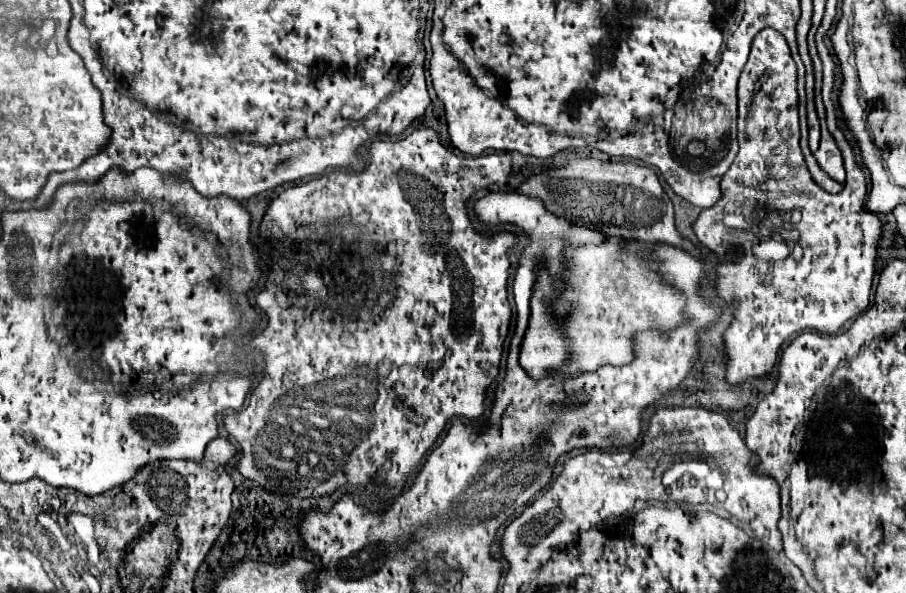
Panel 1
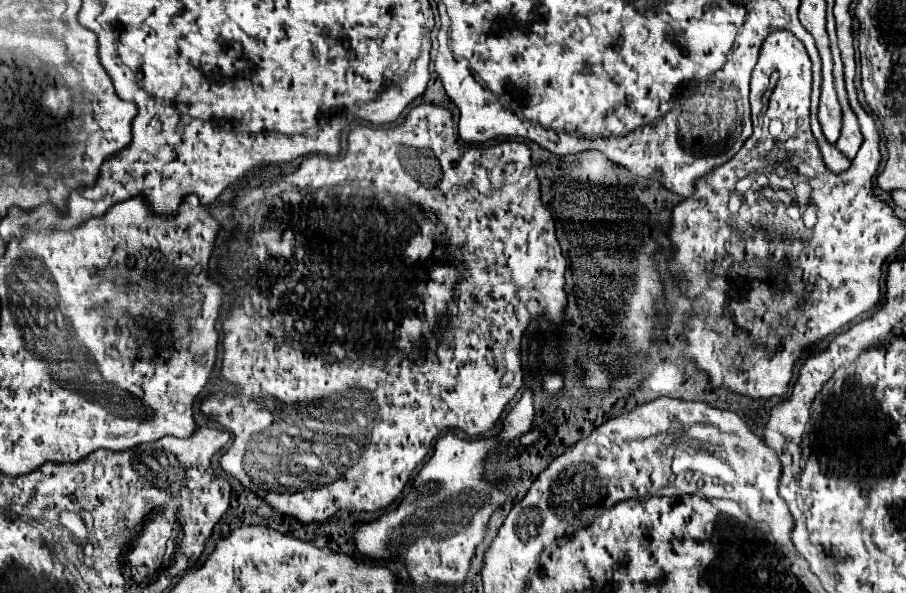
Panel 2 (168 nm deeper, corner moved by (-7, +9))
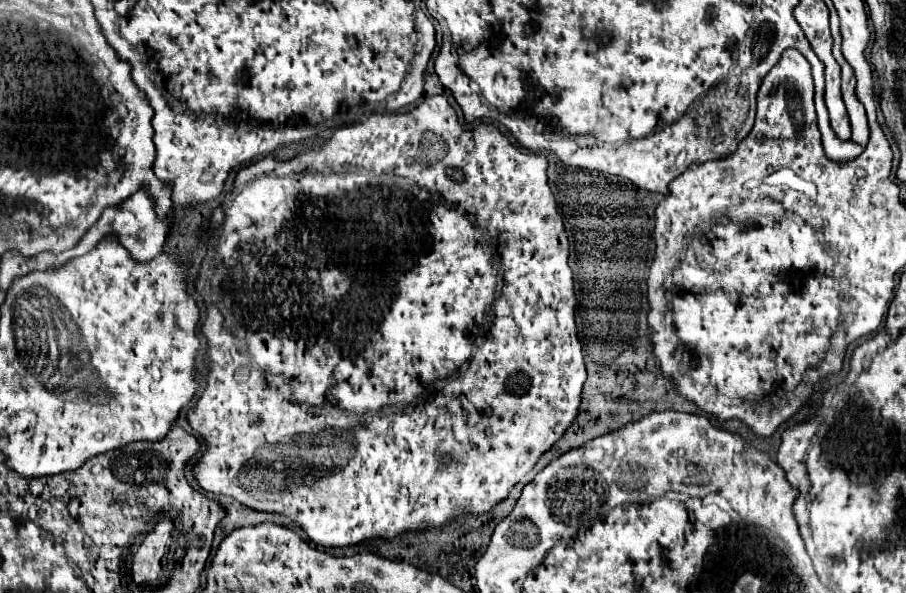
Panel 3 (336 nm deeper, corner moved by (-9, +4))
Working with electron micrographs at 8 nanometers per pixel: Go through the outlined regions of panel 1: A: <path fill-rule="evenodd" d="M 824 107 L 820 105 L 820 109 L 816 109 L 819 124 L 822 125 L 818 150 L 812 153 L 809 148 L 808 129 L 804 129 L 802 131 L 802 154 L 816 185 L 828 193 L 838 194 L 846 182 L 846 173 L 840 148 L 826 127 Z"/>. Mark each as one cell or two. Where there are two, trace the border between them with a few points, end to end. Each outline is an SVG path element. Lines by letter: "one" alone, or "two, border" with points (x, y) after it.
A: two, border (813, 154), (818, 166), (842, 184)

